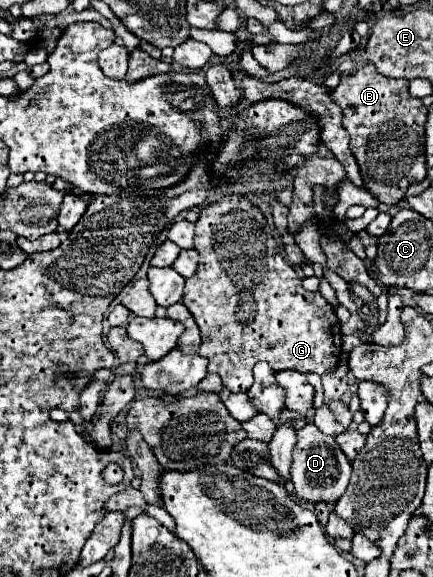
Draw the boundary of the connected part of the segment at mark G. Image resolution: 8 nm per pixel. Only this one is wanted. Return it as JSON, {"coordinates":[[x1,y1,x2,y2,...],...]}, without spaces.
{"coordinates":[[221,193,213,203,205,205,195,223,195,249,199,251,199,267,185,285,185,307,201,329,199,355,209,359,209,373,219,373,223,385,231,391,247,391,251,387,251,369,257,361,267,361,275,371,299,373,331,373,341,357,341,329,335,309,319,291,305,291,295,269,283,259,271,227,249,201,241,201,237,193]]}

